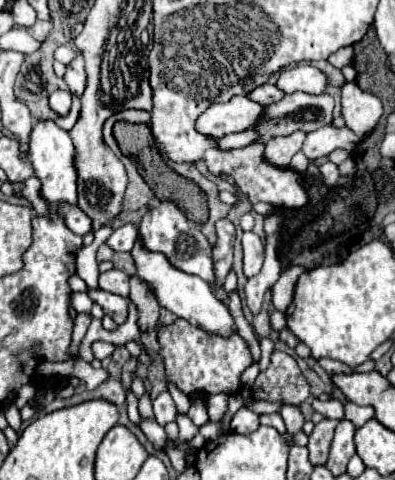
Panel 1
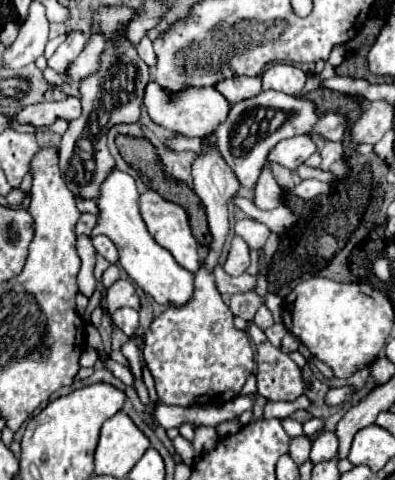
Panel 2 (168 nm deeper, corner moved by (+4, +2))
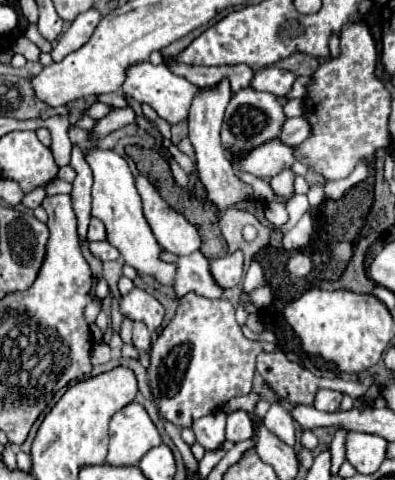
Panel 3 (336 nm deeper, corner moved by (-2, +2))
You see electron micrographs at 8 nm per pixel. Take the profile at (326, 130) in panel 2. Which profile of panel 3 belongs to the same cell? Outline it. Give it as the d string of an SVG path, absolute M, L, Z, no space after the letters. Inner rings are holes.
M303 116L299 118L289 118L287 122L283 122L281 126L281 134L277 136L277 140L281 144L287 144L287 146L295 146L295 144L301 144L307 136L309 136L311 128L307 124L307 120L303 120Z

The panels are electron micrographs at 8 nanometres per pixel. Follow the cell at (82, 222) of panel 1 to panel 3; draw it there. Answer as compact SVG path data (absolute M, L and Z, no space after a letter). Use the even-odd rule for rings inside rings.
M91 218L89 222L89 230L87 230L87 240L93 242L93 240L105 240L107 238L107 232L105 232L105 226L99 218Z

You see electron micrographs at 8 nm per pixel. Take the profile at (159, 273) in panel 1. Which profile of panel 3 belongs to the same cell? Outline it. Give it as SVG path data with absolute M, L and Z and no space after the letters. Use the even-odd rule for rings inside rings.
M91 146L85 154L87 164L93 170L93 190L91 190L91 216L103 220L107 228L107 240L121 252L125 264L133 266L139 274L149 274L157 278L161 284L171 286L175 276L173 264L163 264L159 260L161 246L157 244L141 208L139 194L135 192L135 178L127 166L127 162L113 150L103 150L99 146Z

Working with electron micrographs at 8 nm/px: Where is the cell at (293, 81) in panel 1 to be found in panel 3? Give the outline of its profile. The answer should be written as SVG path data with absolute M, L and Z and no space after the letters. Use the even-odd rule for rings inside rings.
M267 66L253 74L251 88L259 92L271 92L277 98L283 98L291 90L293 82L295 82L295 74L281 70L277 66Z

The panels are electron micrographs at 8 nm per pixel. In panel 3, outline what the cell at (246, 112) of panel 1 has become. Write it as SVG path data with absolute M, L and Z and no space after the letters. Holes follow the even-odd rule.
M139 62L127 68L125 72L125 82L123 82L123 94L127 98L137 100L139 104L149 104L161 118L165 118L169 124L177 124L181 120L187 120L187 108L191 106L191 96L199 92L191 82L183 80L181 76L175 76L165 64L153 66L151 62Z

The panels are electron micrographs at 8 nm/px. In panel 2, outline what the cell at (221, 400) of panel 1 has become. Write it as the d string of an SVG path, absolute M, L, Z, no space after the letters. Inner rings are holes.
M197 426L195 428L195 436L193 436L193 448L197 454L207 452L209 448L213 448L213 444L219 440L215 428L211 426Z

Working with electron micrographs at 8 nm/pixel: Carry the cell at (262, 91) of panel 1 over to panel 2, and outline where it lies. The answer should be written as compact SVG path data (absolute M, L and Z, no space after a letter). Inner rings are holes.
M235 76L231 80L223 80L215 86L231 104L237 104L241 100L259 96L263 92L261 88L261 78L249 78L249 76Z

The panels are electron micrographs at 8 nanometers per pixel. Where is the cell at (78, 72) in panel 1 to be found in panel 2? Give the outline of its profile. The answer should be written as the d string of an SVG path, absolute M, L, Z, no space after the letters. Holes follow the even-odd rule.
M73 32L67 34L67 40L55 50L55 54L47 60L49 68L53 68L59 74L65 74L69 70L69 66L77 60L77 56L83 52L87 44L87 38L83 32Z

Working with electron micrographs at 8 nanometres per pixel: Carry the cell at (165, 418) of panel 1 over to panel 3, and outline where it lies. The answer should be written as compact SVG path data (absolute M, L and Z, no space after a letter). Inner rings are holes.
M219 410L217 414L211 416L203 416L199 420L195 420L193 424L193 432L197 436L197 442L205 448L205 450L219 450L225 442L225 412Z

